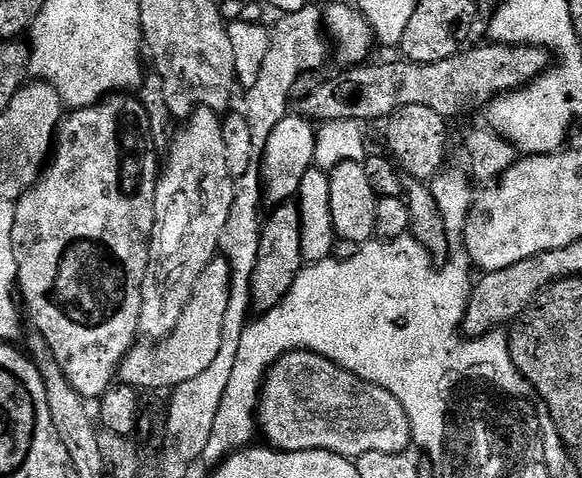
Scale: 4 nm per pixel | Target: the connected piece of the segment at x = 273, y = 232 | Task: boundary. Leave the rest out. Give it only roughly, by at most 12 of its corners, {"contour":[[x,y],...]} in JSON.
{"contour":[[301,211],[262,222],[250,303],[272,311],[302,273]]}

